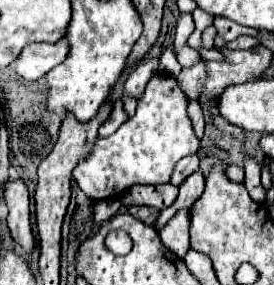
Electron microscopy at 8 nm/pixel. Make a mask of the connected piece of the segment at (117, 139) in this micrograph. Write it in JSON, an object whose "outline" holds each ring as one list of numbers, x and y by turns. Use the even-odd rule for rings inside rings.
{"outline":[[154,74,144,96,138,100,136,114,126,120,112,136,98,138,88,160,74,168,74,180,94,202,122,194,134,184,166,184,172,170,188,154,194,154,200,140,188,118,188,100,176,78]]}

